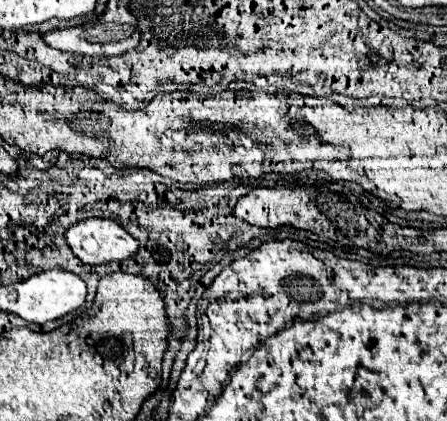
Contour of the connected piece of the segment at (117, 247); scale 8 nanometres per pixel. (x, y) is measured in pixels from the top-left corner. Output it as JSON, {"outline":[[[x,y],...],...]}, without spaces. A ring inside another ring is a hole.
{"outline":[[[87,218],[75,222],[65,230],[65,242],[83,264],[107,264],[107,262],[123,260],[127,256],[133,256],[139,248],[135,238],[111,218]]]}

